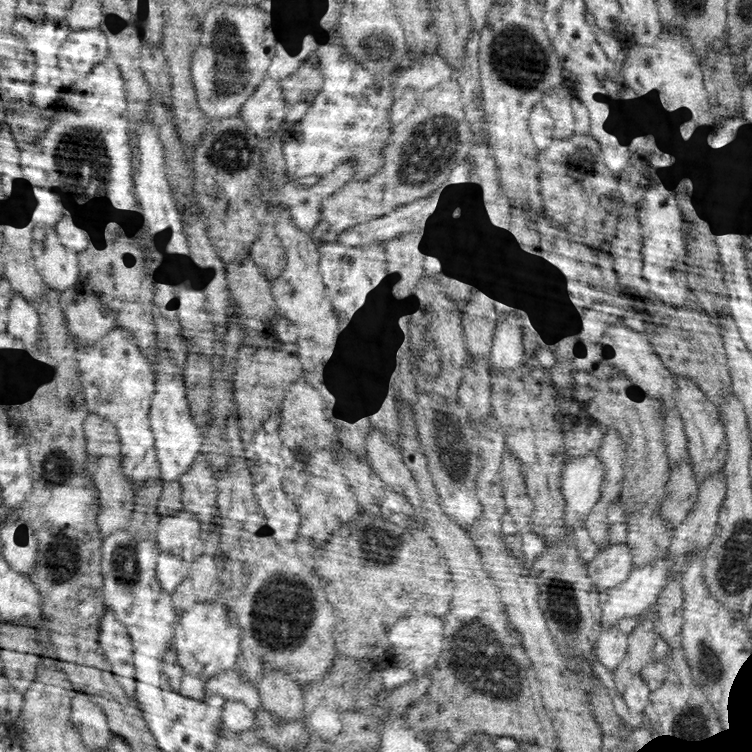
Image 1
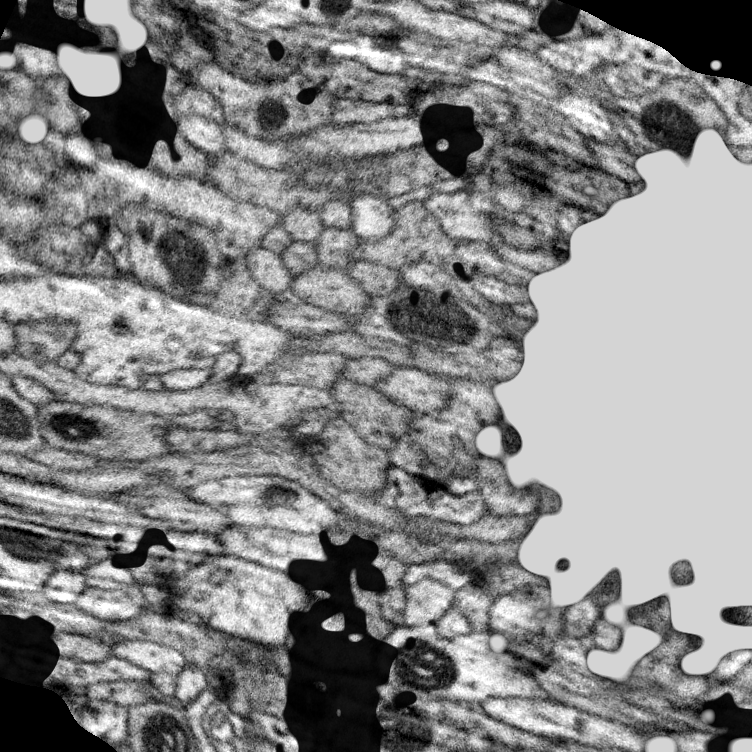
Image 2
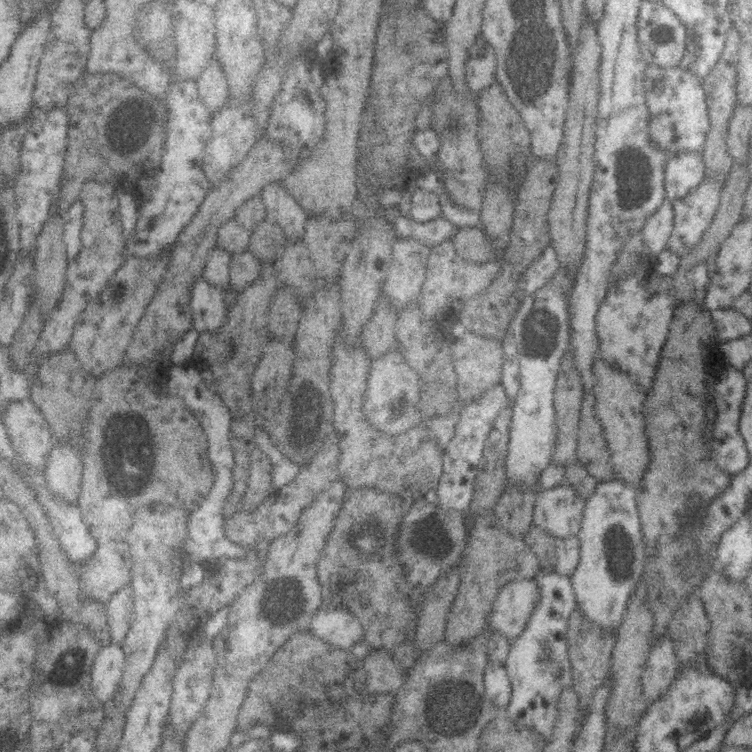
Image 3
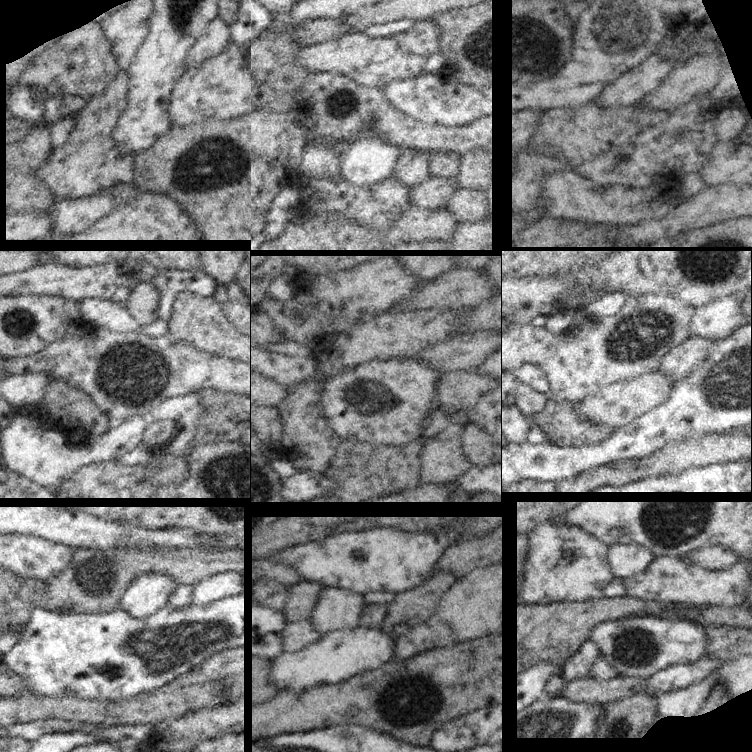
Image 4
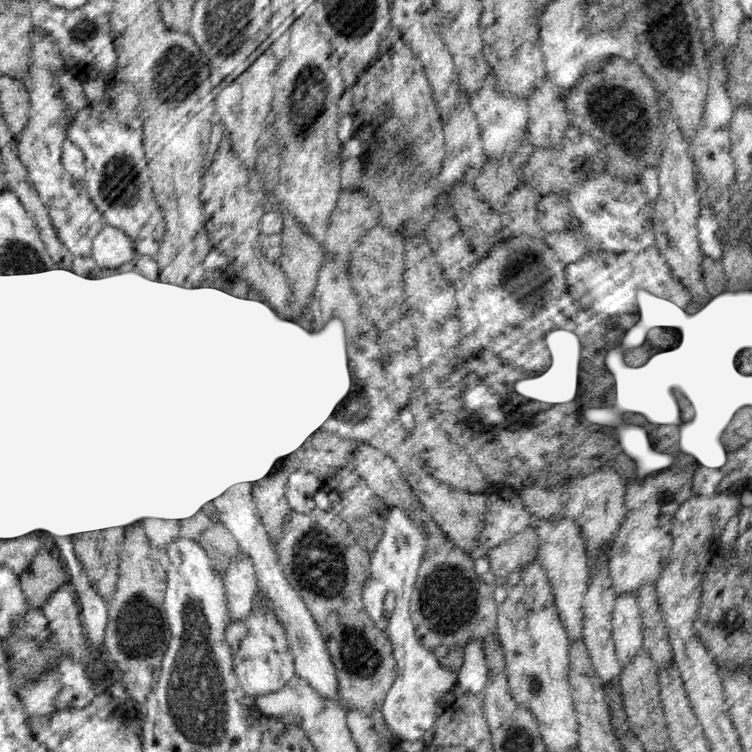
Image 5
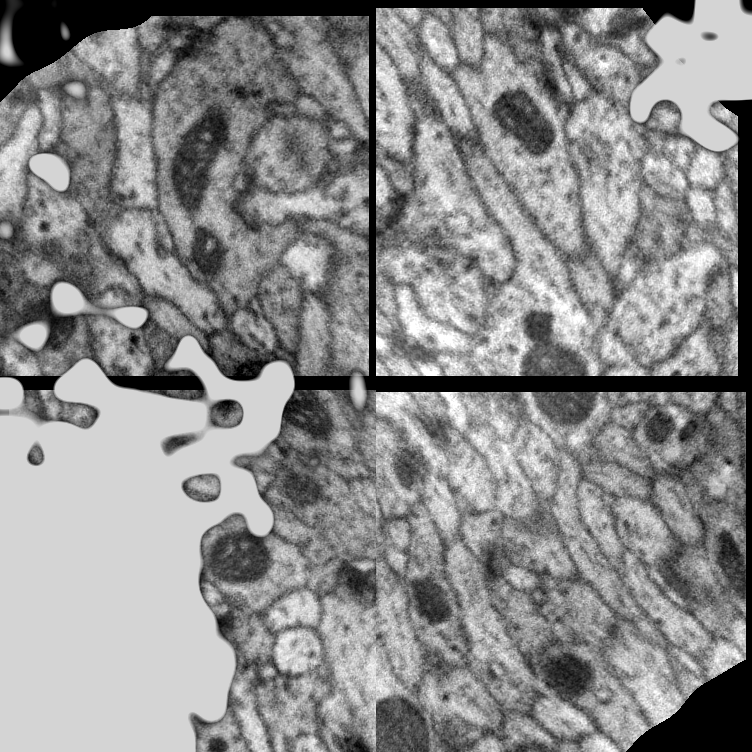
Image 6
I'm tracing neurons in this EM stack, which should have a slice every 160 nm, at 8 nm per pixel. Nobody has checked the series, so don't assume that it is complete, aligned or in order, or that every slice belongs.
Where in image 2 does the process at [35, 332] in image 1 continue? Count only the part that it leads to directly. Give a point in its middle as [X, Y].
[149, 657]

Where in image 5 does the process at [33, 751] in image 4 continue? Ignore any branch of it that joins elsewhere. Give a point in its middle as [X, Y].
[198, 709]

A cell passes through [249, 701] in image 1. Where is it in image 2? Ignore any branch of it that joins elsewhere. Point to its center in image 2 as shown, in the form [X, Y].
[582, 614]

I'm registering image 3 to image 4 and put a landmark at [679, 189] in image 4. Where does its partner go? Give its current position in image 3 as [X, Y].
[323, 35]

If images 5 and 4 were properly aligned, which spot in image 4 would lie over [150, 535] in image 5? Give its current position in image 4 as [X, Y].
[312, 646]

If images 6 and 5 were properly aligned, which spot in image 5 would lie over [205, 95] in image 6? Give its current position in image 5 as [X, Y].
[409, 701]

